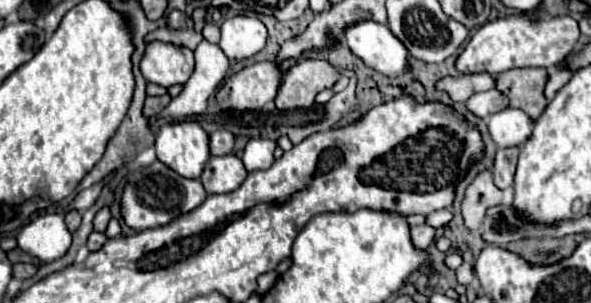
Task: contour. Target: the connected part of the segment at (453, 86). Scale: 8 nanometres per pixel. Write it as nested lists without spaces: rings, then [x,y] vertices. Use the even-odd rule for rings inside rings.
[[[460,73],[456,77],[446,75],[436,81],[438,91],[446,91],[452,101],[466,101],[470,95],[478,91],[488,91],[494,87],[494,77],[490,73],[478,73],[478,75],[468,75]]]

